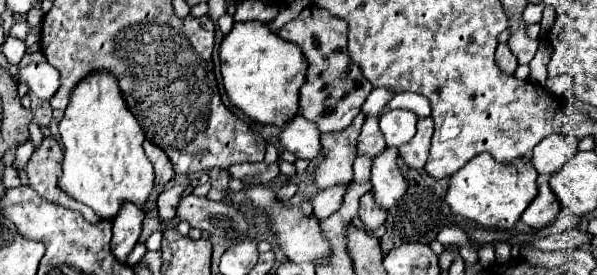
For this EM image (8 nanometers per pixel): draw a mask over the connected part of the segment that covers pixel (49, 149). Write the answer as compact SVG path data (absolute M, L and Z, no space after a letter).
M53 136L43 138L41 146L33 152L31 160L27 162L25 172L29 178L29 186L37 190L39 196L43 196L45 200L81 212L83 218L91 224L97 224L101 220L89 206L73 200L67 192L59 188L59 178L63 172L63 150Z

